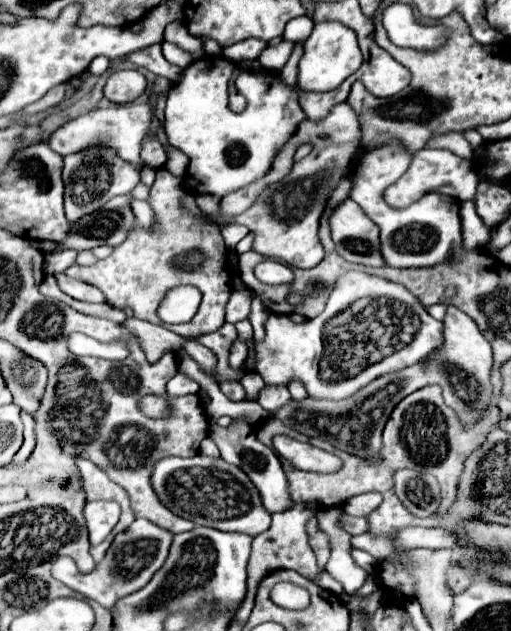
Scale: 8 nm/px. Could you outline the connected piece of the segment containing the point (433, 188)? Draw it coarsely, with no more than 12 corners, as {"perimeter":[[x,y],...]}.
{"perimeter":[[424,148],[386,190],[394,208],[428,192],[474,200],[472,160]]}

